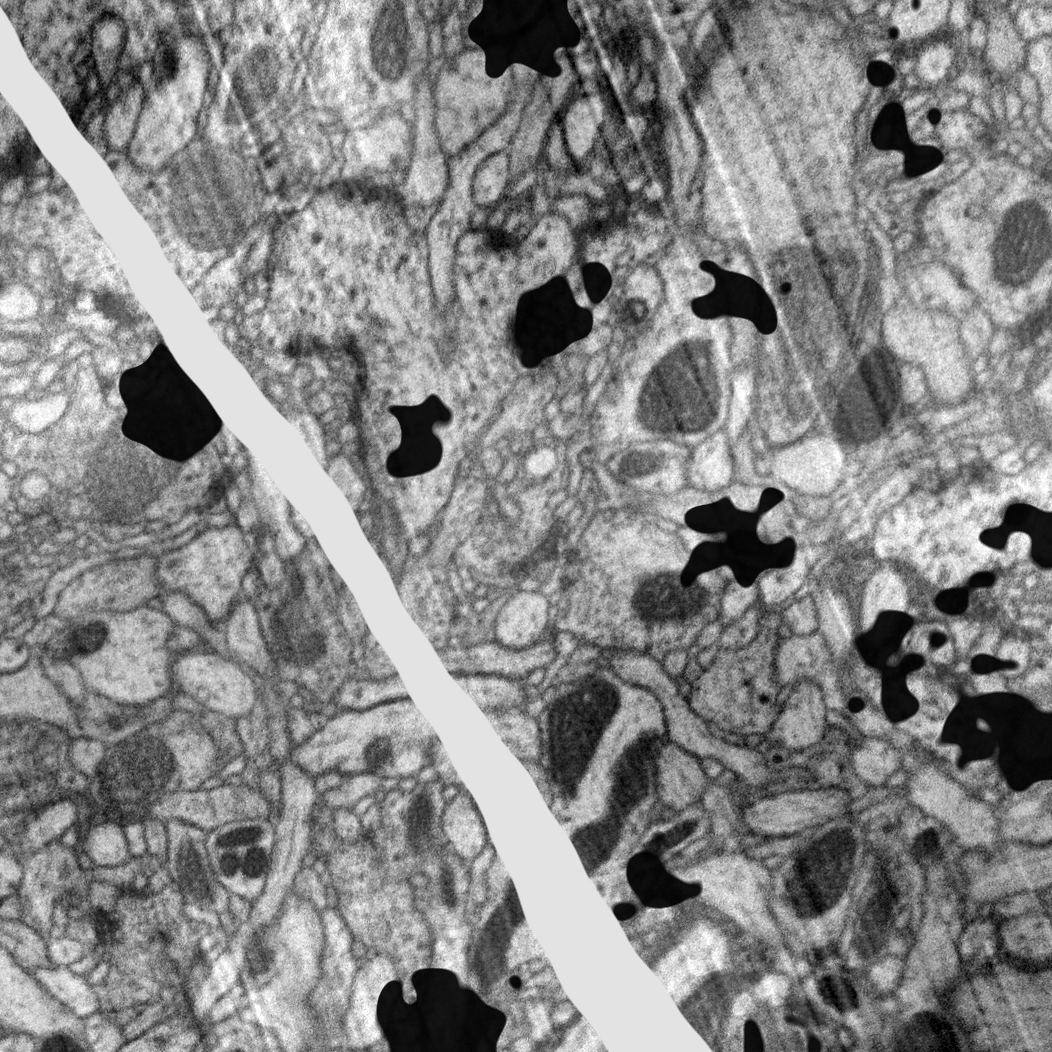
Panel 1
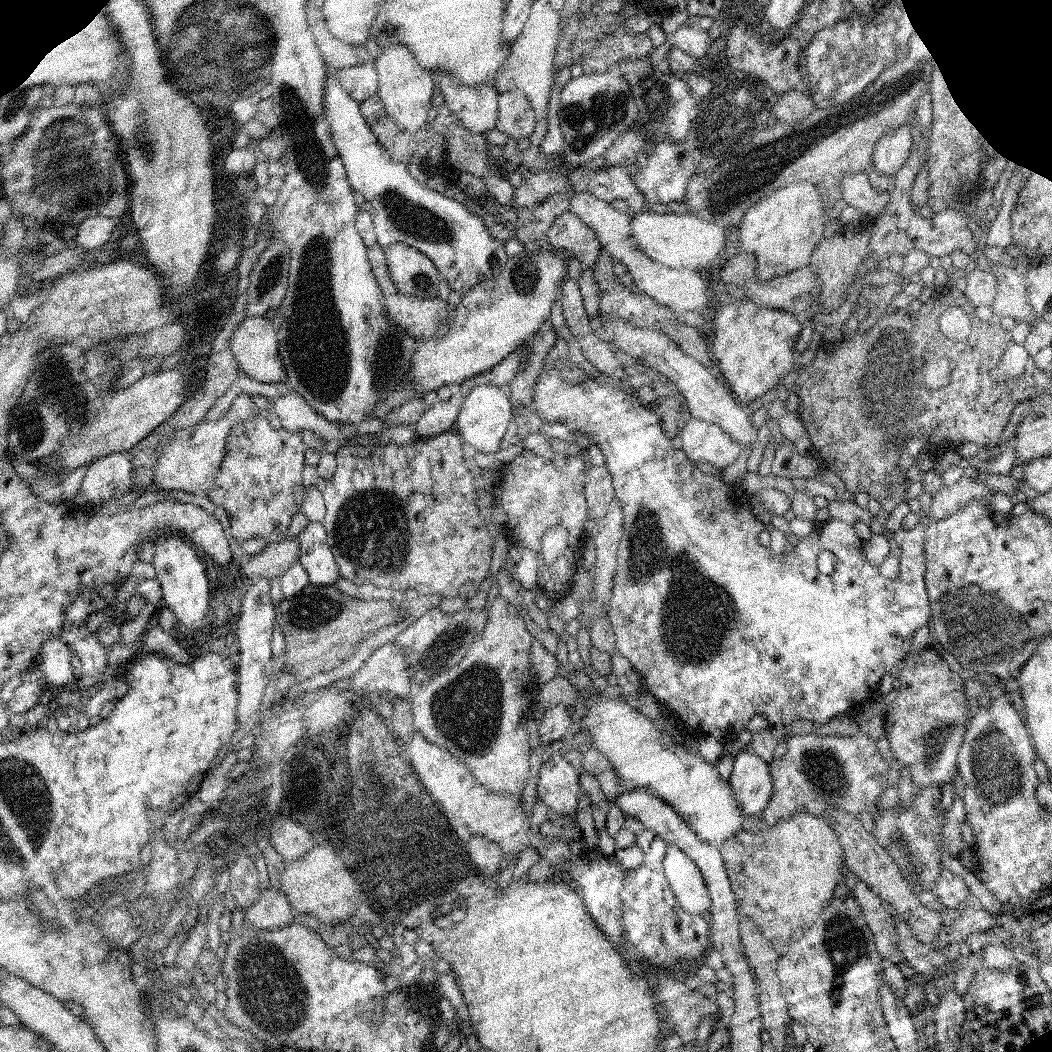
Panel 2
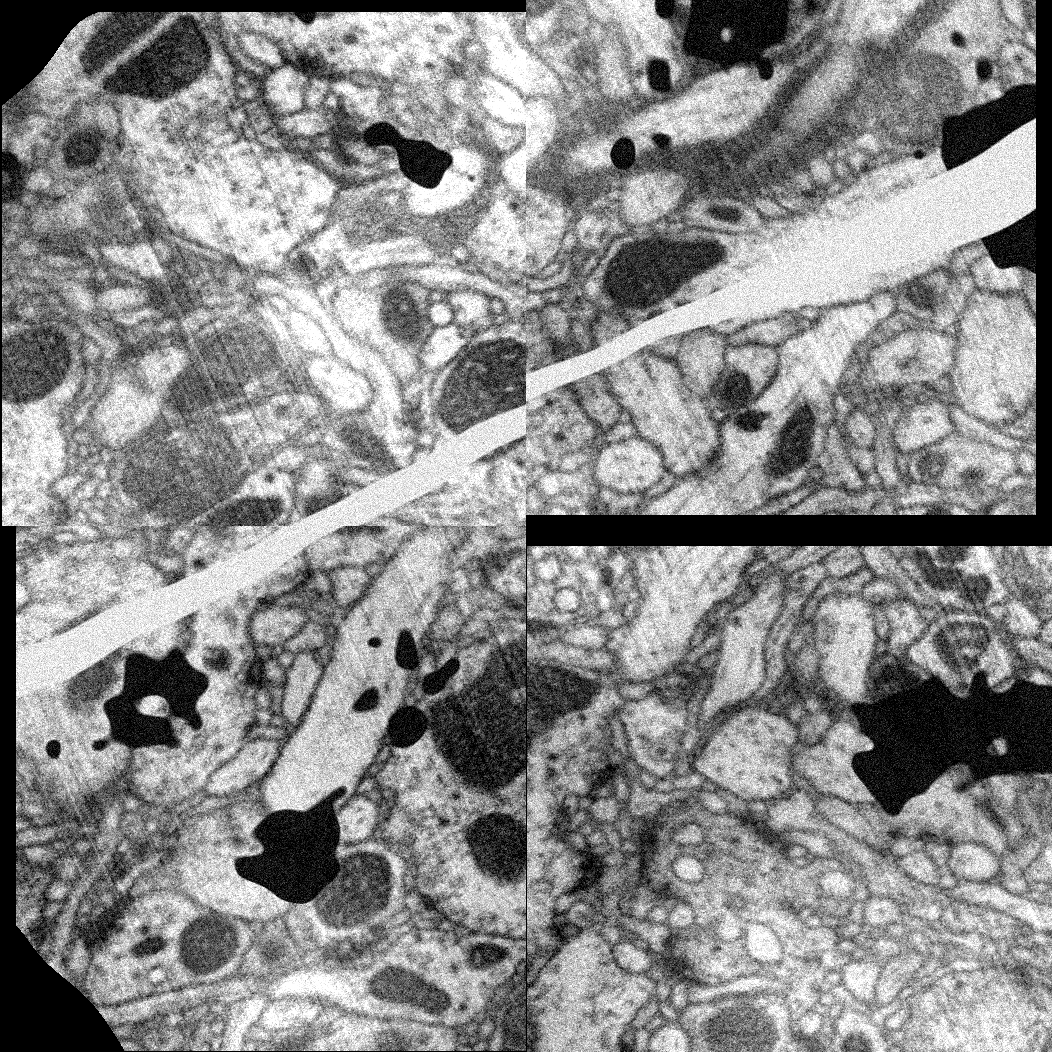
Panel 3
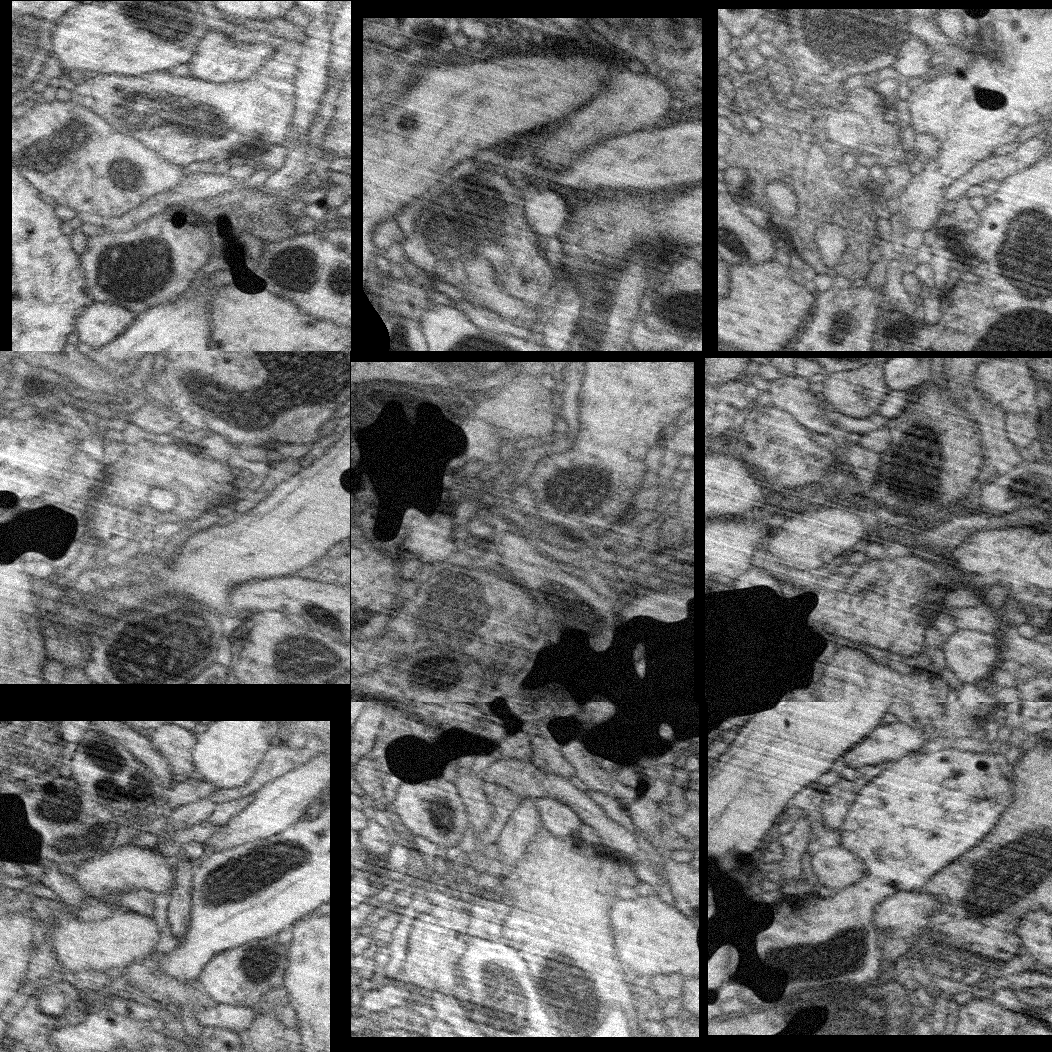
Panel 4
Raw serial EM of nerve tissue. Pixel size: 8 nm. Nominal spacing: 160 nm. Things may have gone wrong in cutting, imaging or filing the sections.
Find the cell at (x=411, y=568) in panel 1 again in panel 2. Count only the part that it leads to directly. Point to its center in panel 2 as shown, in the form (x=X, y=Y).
(x=598, y=490)

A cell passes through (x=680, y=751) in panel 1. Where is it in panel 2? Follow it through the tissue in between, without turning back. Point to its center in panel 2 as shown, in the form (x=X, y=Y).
(x=253, y=343)

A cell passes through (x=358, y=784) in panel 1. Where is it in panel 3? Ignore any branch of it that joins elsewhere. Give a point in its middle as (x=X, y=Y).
(x=876, y=557)

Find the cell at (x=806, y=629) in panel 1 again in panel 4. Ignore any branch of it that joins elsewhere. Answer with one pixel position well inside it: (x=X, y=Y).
(x=858, y=393)

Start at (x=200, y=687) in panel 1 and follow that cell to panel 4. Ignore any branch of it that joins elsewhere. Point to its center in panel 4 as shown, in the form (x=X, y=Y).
(x=226, y=754)

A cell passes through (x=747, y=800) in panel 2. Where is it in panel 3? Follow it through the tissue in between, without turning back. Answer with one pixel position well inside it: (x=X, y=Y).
(x=356, y=821)

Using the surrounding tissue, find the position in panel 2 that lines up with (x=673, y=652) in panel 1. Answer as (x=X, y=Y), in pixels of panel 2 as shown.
(x=343, y=477)

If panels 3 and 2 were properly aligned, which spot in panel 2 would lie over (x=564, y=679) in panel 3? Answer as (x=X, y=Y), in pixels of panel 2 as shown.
(x=640, y=519)

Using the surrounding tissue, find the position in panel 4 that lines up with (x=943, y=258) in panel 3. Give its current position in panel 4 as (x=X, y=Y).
(x=16, y=1036)

